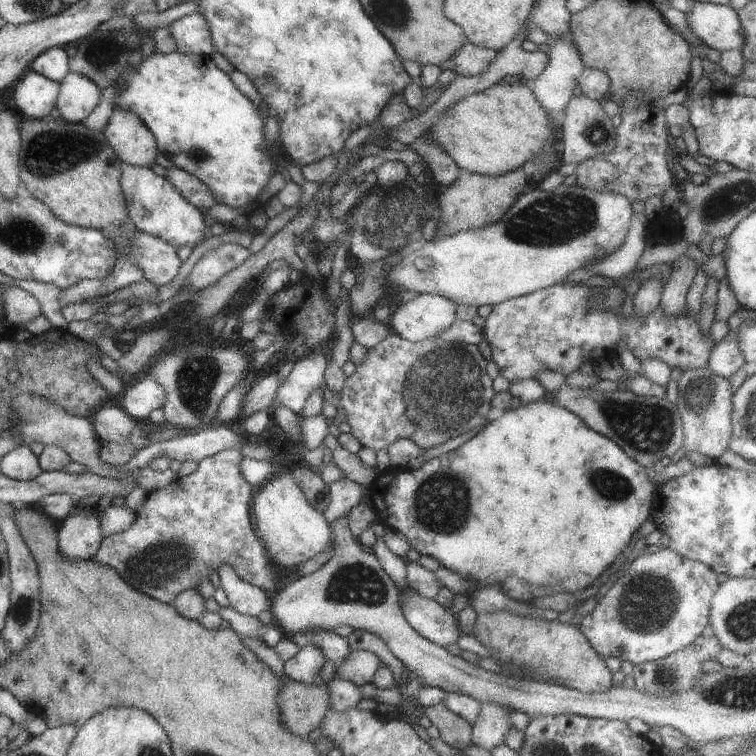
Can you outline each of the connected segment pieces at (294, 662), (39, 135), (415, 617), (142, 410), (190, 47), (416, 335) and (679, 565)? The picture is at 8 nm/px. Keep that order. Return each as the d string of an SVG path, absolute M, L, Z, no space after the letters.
M308 643L301 647L291 658L283 663L283 674L292 681L308 685L319 685L323 682L318 672L326 661L318 646Z
M61 118L25 119L19 122L19 178L23 193L42 202L55 218L78 227L113 231L128 221L126 204L118 178L120 160L101 131L94 131L79 123L68 123Z
M413 589L399 591L399 606L407 624L425 640L443 647L461 636L458 620L433 599L419 596Z
M139 376L125 385L122 393L112 399L125 414L132 419L145 418L155 408L160 408L165 400L165 391L151 377Z
M197 11L170 22L165 28L175 40L177 51L213 55L213 43L205 19Z
M421 293L398 306L387 328L406 341L435 338L456 320L455 309L456 305L442 296Z
M661 547L655 552L640 551L619 578L612 578L603 587L599 603L577 628L602 657L617 657L633 665L657 660L685 648L701 634L703 627L708 624L710 598L718 587L715 578L717 573L706 564L682 557L669 547Z

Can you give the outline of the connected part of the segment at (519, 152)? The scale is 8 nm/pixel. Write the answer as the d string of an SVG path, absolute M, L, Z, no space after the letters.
M501 80L452 104L446 110L446 114L433 123L425 133L449 155L458 168L465 168L470 173L492 177L508 173L519 167L528 168L532 158L546 143L550 142L552 126L547 111L542 109L537 102L528 84L507 85L505 81Z

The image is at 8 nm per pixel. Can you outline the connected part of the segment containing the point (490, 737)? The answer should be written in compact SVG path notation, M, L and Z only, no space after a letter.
M481 703L477 720L470 728L470 742L486 751L502 743L505 731L513 727L505 718L510 709L493 704Z

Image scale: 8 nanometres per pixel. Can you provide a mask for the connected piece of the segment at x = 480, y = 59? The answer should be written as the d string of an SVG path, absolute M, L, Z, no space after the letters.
M465 41L446 61L437 66L441 71L451 70L456 76L470 77L481 74L496 54L493 49L478 47Z

